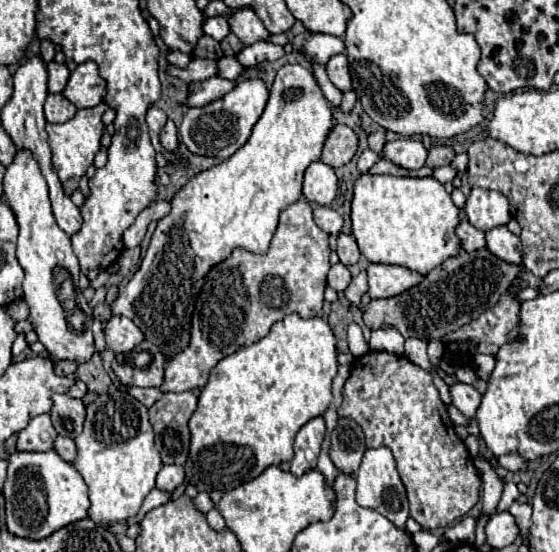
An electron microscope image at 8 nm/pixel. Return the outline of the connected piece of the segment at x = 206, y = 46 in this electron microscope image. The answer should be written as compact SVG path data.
M201 35L199 41L197 41L197 45L193 47L193 57L217 59L217 57L221 57L221 55L223 55L223 51L221 51L219 43L217 43L213 37L209 37L209 35Z

